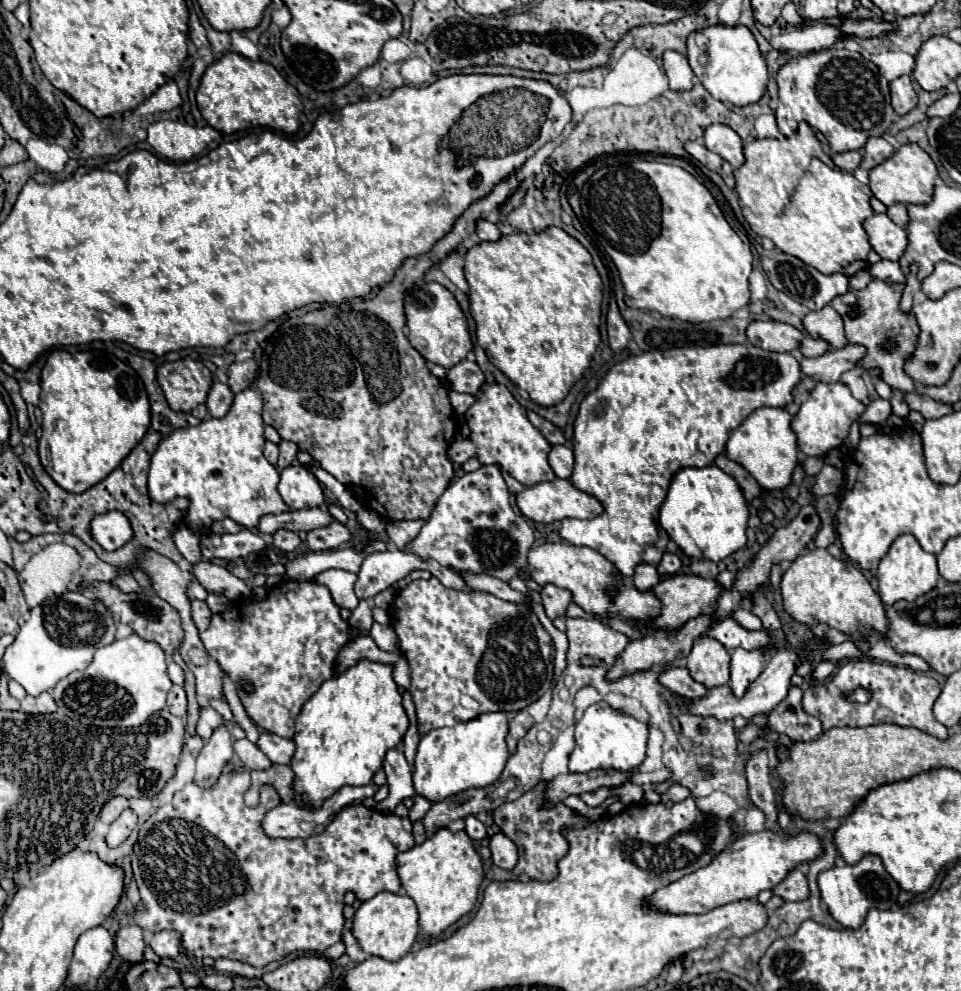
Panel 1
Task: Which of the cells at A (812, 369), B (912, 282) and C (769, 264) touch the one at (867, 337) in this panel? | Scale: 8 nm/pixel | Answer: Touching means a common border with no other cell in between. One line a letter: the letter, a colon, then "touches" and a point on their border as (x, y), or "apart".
A: touches (864, 348)
B: touches (899, 301)
C: touches (838, 296)

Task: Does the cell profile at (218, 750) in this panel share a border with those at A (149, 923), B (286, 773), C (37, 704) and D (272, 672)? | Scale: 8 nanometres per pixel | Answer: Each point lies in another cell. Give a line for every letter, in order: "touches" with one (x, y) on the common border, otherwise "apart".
A: touches (213, 786)
B: apart
C: apart
D: apart

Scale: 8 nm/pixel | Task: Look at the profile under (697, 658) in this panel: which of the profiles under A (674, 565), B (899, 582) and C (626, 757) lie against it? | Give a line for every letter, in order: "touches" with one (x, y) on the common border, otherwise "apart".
A: apart
B: apart
C: apart

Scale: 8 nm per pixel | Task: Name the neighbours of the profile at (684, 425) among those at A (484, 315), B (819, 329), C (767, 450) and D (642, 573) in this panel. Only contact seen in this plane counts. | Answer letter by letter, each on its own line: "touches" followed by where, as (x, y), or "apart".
A: apart
B: apart
C: touches (747, 417)
D: touches (640, 563)

